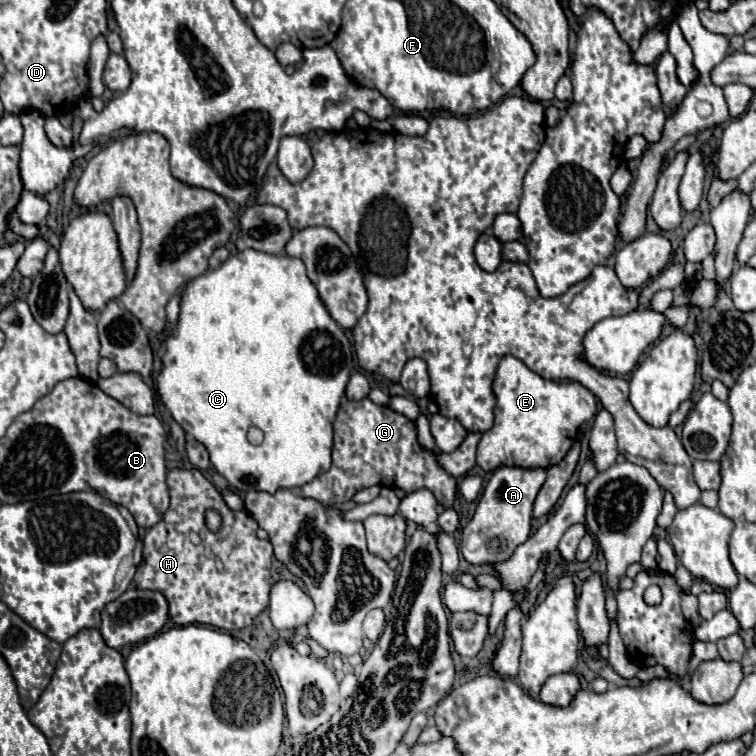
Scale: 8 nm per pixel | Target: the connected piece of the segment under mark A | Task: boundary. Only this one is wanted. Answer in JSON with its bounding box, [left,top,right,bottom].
[460,467,546,565]

